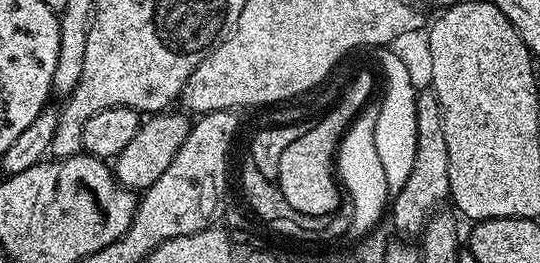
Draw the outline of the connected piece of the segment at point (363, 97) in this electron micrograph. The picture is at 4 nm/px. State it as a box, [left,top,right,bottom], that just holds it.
[278,72,373,215]

